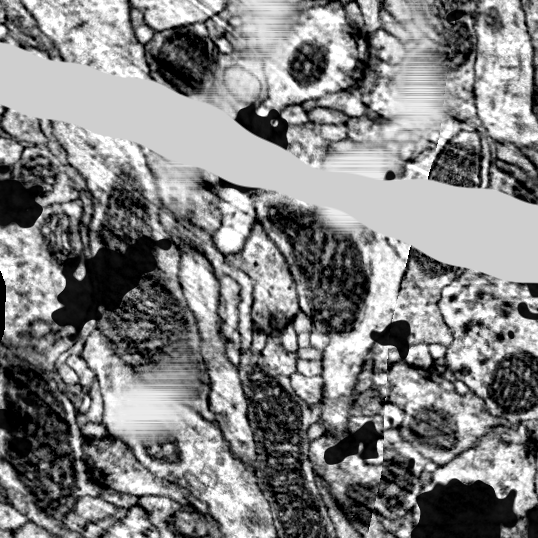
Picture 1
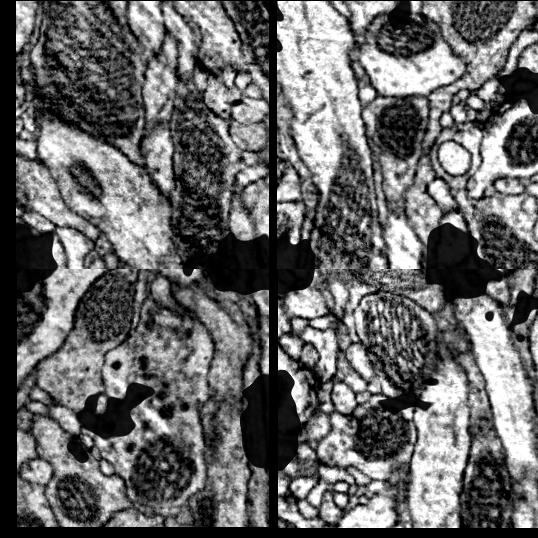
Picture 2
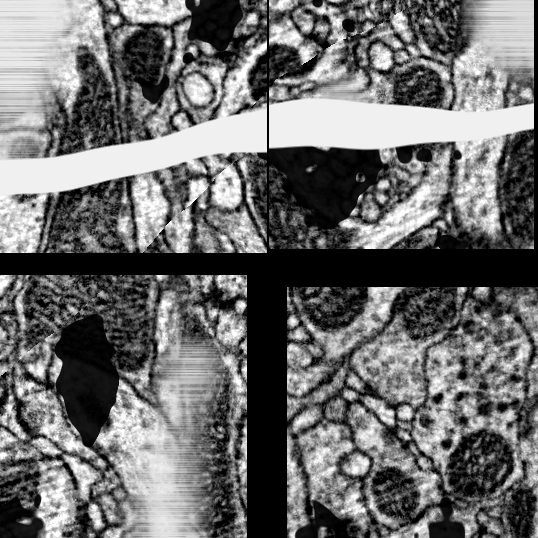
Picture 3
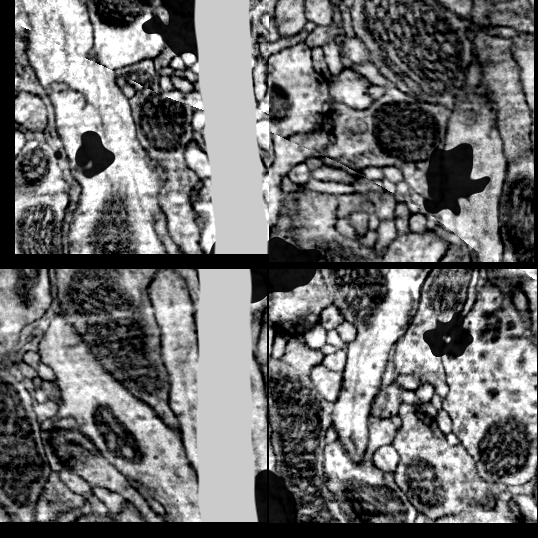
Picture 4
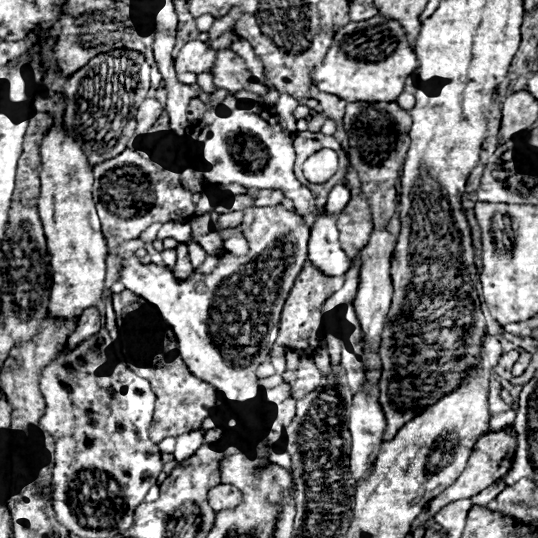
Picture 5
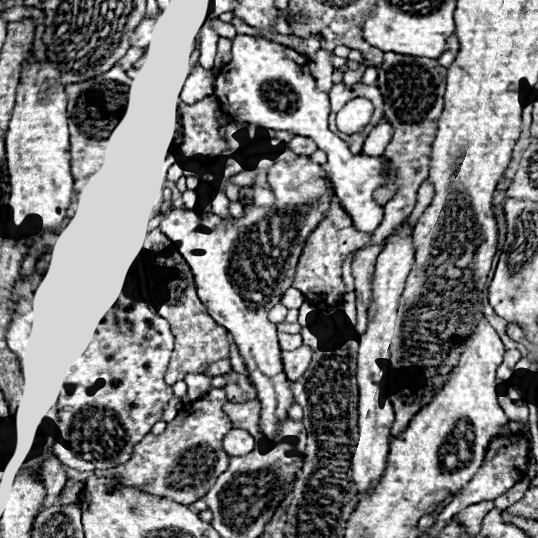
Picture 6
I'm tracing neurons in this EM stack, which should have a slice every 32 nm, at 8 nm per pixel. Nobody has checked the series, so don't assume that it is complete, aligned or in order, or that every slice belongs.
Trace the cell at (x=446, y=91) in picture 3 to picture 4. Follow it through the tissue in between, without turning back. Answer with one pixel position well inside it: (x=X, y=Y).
(x=403, y=133)

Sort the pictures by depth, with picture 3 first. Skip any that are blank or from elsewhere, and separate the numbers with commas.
3, 2, 5, 1, 6, 4

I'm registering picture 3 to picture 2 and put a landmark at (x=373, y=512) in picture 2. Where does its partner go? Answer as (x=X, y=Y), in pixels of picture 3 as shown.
(x=413, y=208)

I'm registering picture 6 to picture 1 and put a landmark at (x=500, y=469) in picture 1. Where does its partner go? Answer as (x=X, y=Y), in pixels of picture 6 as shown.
(x=122, y=517)

